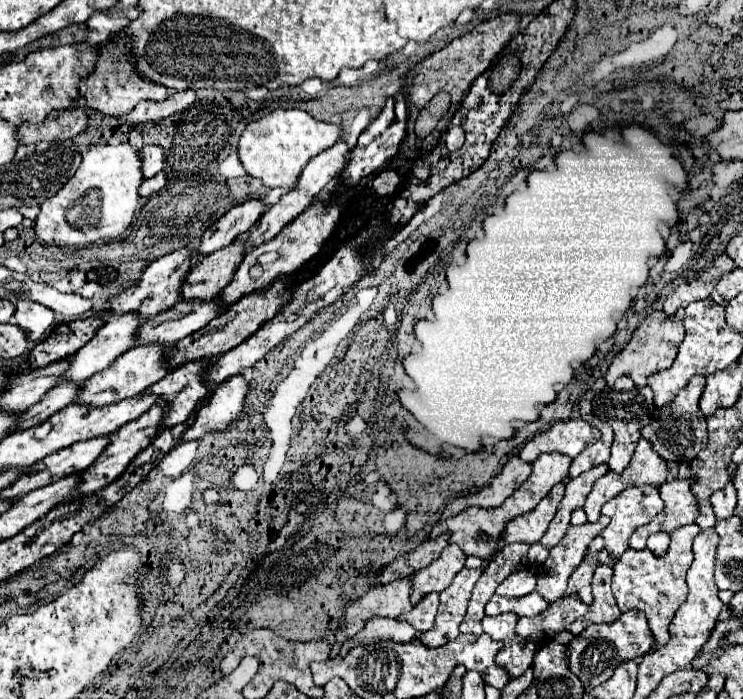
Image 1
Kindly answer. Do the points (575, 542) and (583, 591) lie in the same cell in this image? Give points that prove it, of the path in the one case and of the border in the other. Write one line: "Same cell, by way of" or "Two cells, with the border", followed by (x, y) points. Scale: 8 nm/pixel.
Two cells, with the border (565, 595), (567, 583), (572, 572), (584, 559), (590, 542), (598, 536)

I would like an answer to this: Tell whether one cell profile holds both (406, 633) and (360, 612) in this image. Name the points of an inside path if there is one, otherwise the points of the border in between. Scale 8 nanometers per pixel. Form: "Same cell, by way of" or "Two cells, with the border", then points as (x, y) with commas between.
Two cells, with the border (345, 638), (353, 638), (364, 628), (366, 622), (372, 618), (388, 617), (399, 619)

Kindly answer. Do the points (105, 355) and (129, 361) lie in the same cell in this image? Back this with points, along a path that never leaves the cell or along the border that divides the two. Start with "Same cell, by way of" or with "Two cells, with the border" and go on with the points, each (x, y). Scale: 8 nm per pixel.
Two cells, with the border (83, 383), (84, 380), (87, 380), (87, 377), (92, 377), (96, 372), (101, 372), (103, 369), (108, 368), (118, 356), (136, 346)

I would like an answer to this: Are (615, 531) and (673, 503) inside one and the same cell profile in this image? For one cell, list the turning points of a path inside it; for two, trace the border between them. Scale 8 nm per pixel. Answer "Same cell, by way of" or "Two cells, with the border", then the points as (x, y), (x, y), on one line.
Two cells, with the border (629, 547), (632, 534), (638, 528), (655, 520), (656, 516), (663, 512), (664, 503), (660, 496), (659, 487)

